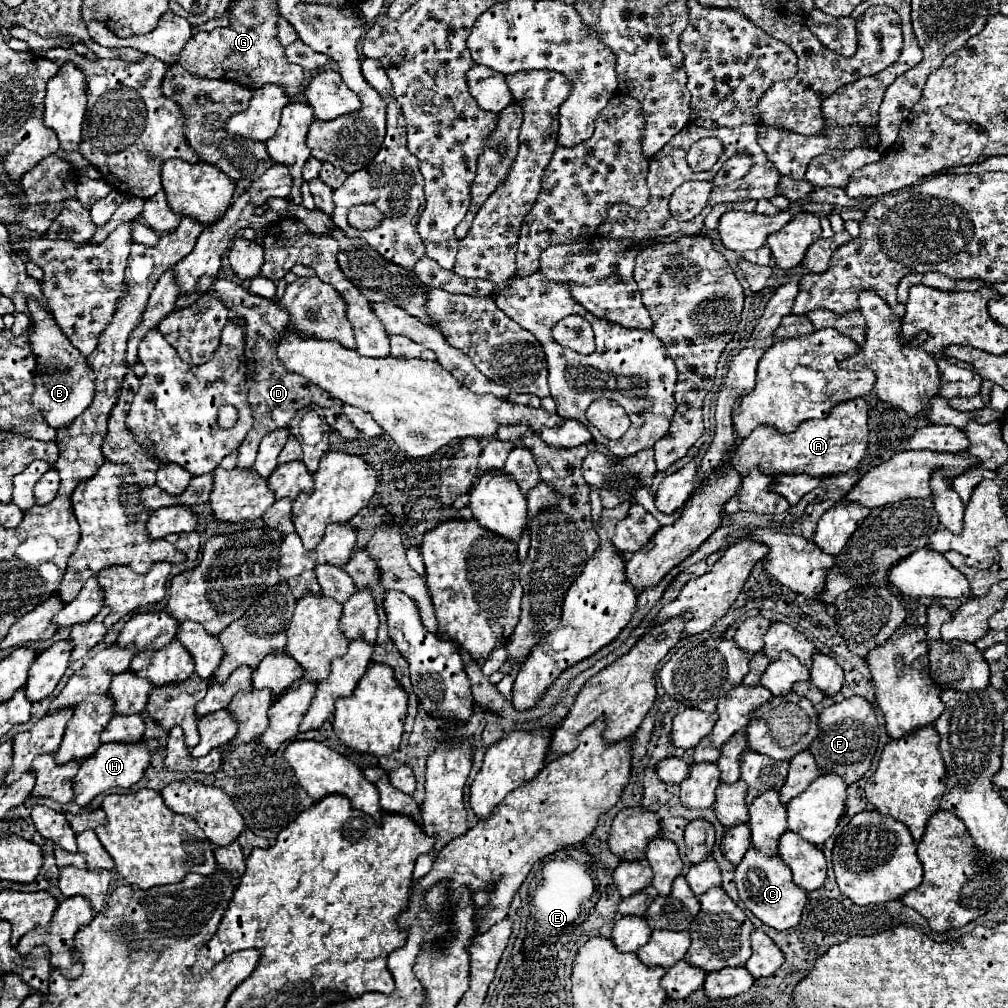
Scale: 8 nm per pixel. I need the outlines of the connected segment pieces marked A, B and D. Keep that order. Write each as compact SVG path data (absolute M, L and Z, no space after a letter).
M864 399L840 401L830 409L826 419L810 419L792 433L778 433L772 425L760 425L740 441L734 453L734 467L740 475L750 469L762 469L768 475L808 473L812 477L836 475L856 469L868 447L868 405Z
M30 299L30 313L34 325L30 343L38 357L36 379L34 379L36 391L32 395L32 403L44 413L48 425L52 425L54 429L66 427L90 405L94 397L94 373L86 365L82 353L78 353L78 349L74 349L66 339L66 335L58 329L54 317L44 307L40 307L34 299Z
M218 279L212 289L222 299L222 303L228 309L232 309L234 315L238 315L246 321L245 358L246 367L248 367L246 385L248 385L250 409L254 411L254 427L246 435L242 445L238 447L238 465L236 467L242 467L242 469L252 467L262 437L276 427L288 427L294 413L302 407L312 405L312 403L320 405L322 409L328 409L328 419L330 419L330 415L334 417L334 423L328 423L328 425L332 429L336 429L342 435L342 439L356 439L360 435L360 431L346 419L346 415L342 413L342 403L338 399L330 397L330 393L322 391L320 387L316 387L308 379L292 375L282 365L278 365L278 359L274 353L274 341L278 337L272 337L272 331L280 333L286 327L286 321L290 319L286 309L280 307L276 301L270 301L266 297L258 297L258 295L250 293L248 289L242 289L240 285L226 281L226 279Z

